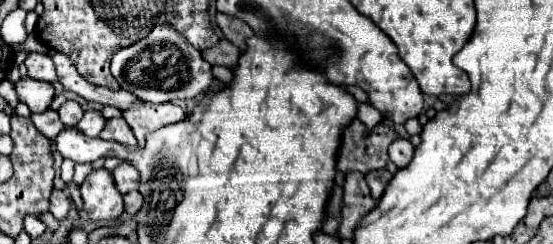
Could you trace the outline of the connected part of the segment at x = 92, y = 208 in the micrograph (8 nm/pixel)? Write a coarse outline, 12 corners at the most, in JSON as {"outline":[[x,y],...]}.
{"outline":[[92,171],[80,193],[90,221],[118,219],[122,195],[112,173]]}

